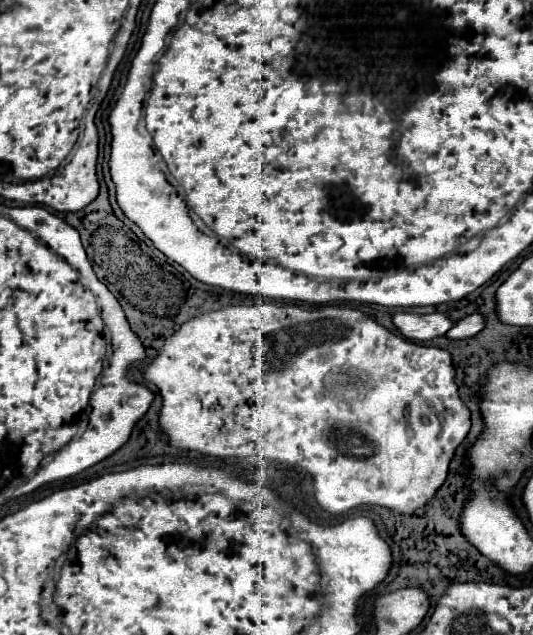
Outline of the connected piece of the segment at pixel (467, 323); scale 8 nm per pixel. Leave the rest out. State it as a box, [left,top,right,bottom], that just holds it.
[445,314,483,340]

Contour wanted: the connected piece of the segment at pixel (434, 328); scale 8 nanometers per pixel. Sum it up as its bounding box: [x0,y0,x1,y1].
[393,312,453,342]

